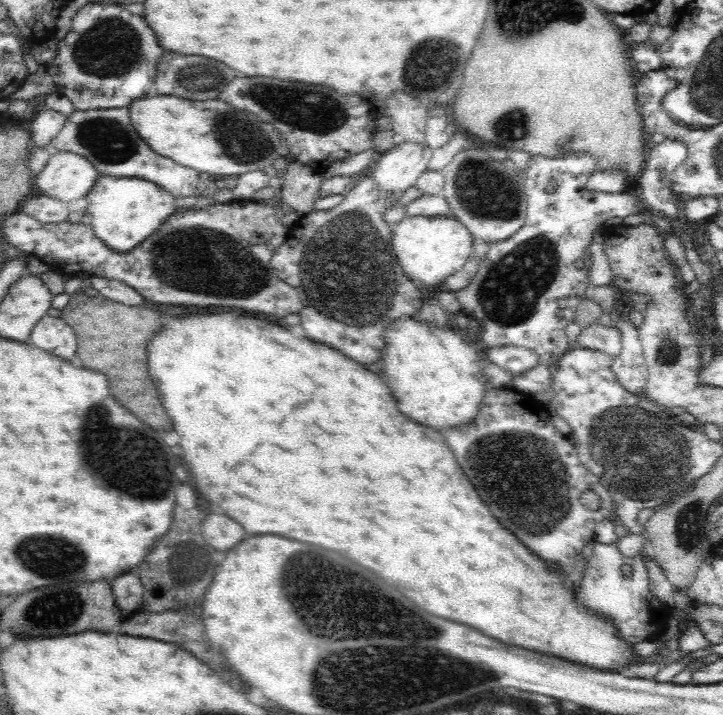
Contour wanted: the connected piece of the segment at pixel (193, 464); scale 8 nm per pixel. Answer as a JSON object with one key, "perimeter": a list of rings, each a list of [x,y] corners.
{"perimeter":[[[199,312],[177,315],[171,322],[162,325],[154,336],[147,340],[145,355],[149,379],[155,386],[155,390],[159,392],[160,404],[165,413],[170,416],[174,432],[178,432],[180,436],[178,446],[184,448],[182,460],[184,464],[190,464],[188,472],[192,474],[191,478],[198,480],[194,484],[192,480],[188,481],[188,484],[196,486],[196,492],[204,496],[208,504],[220,506],[226,516],[244,528],[246,534],[280,534],[280,536],[288,536],[290,540],[320,544],[328,550],[342,552],[346,558],[356,560],[364,568],[380,574],[384,582],[394,586],[406,598],[414,600],[426,612],[434,616],[448,616],[448,620],[462,622],[470,627],[474,626],[486,636],[502,641],[502,643],[562,657],[596,669],[622,672],[622,664],[633,662],[632,657],[636,654],[630,652],[630,644],[626,644],[615,634],[613,624],[597,618],[587,608],[580,614],[576,606],[585,607],[580,605],[580,600],[573,597],[572,584],[564,579],[564,575],[548,567],[543,560],[536,558],[518,540],[514,540],[510,532],[504,532],[504,528],[490,516],[486,506],[476,496],[472,484],[466,480],[466,476],[458,468],[454,455],[446,446],[447,441],[443,434],[438,431],[434,432],[430,428],[422,430],[419,424],[406,420],[398,412],[394,397],[382,374],[372,374],[364,370],[358,362],[350,360],[346,354],[334,348],[328,348],[325,344],[312,342],[312,339],[307,336],[294,338],[286,328],[280,328],[266,320],[252,318],[240,312],[220,312],[220,314]]]}

